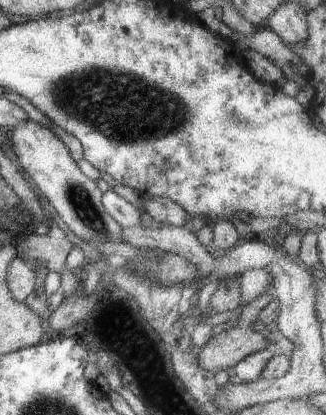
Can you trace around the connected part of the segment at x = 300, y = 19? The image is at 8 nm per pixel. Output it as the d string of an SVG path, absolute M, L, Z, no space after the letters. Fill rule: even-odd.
M298 1L281 2L267 18L266 27L272 29L288 46L303 42L308 34L307 10Z

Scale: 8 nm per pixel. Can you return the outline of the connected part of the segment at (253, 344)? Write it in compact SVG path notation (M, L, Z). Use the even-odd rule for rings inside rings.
M240 324L214 335L201 348L197 359L200 368L207 371L228 369L248 355L269 347L274 348L262 332Z

